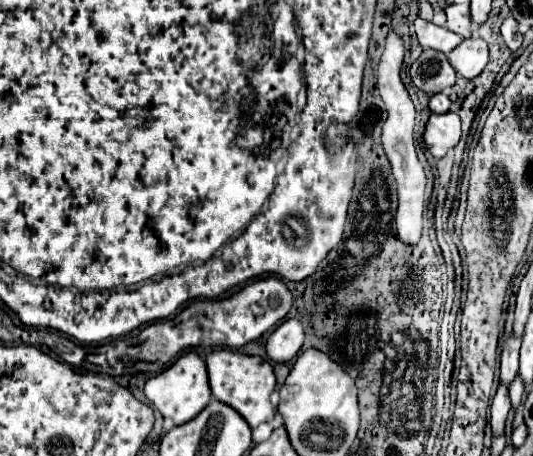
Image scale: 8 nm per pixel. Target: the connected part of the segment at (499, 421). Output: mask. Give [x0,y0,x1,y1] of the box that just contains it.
[491,386,511,438]

